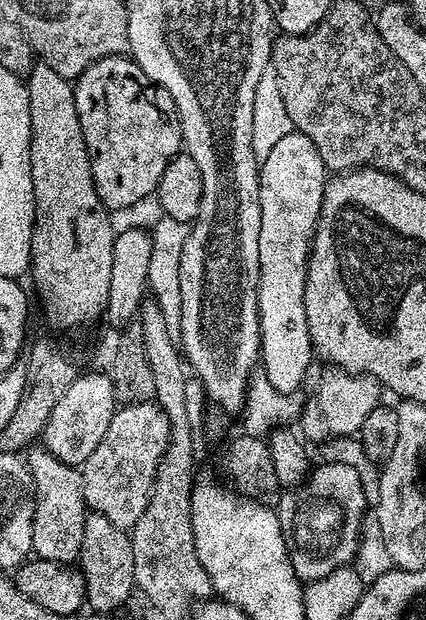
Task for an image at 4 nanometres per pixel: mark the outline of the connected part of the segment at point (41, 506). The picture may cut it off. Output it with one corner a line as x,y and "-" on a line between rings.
43,447
29,448
26,464
36,494
32,553
41,561
75,562
82,547
82,527
90,512
84,501
82,472
77,466
62,463

